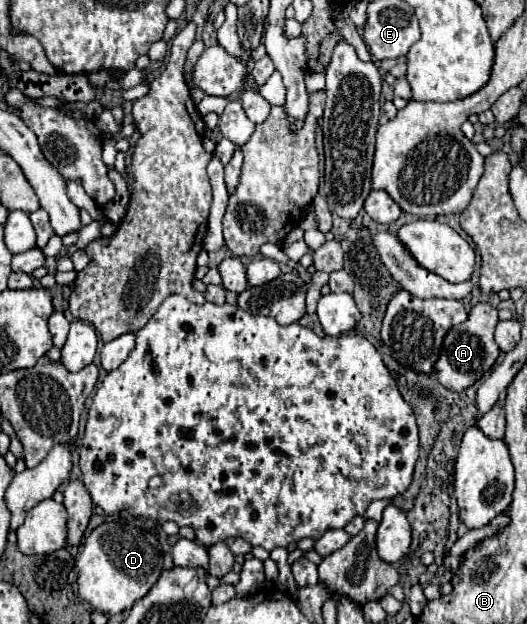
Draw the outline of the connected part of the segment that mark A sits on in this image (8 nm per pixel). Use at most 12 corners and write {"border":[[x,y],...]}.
{"border":[[476,304],[444,336],[434,372],[462,392],[492,368],[498,310]]}

